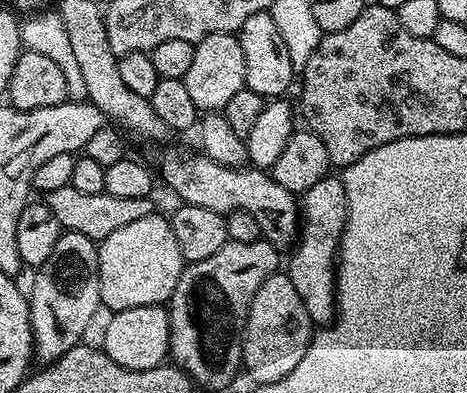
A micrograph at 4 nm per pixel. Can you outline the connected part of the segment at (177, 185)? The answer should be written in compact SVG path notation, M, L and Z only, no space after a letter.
M203 153L192 155L168 155L158 167L158 175L164 178L164 183L180 198L179 202L184 205L198 205L198 209L210 209L210 213L218 213L228 216L232 211L245 211L258 221L258 229L263 239L267 243L272 243L278 249L288 249L295 244L299 233L300 224L300 204L297 196L282 185L278 185L272 179L271 174L264 169L239 169L228 168L226 165L216 164Z

